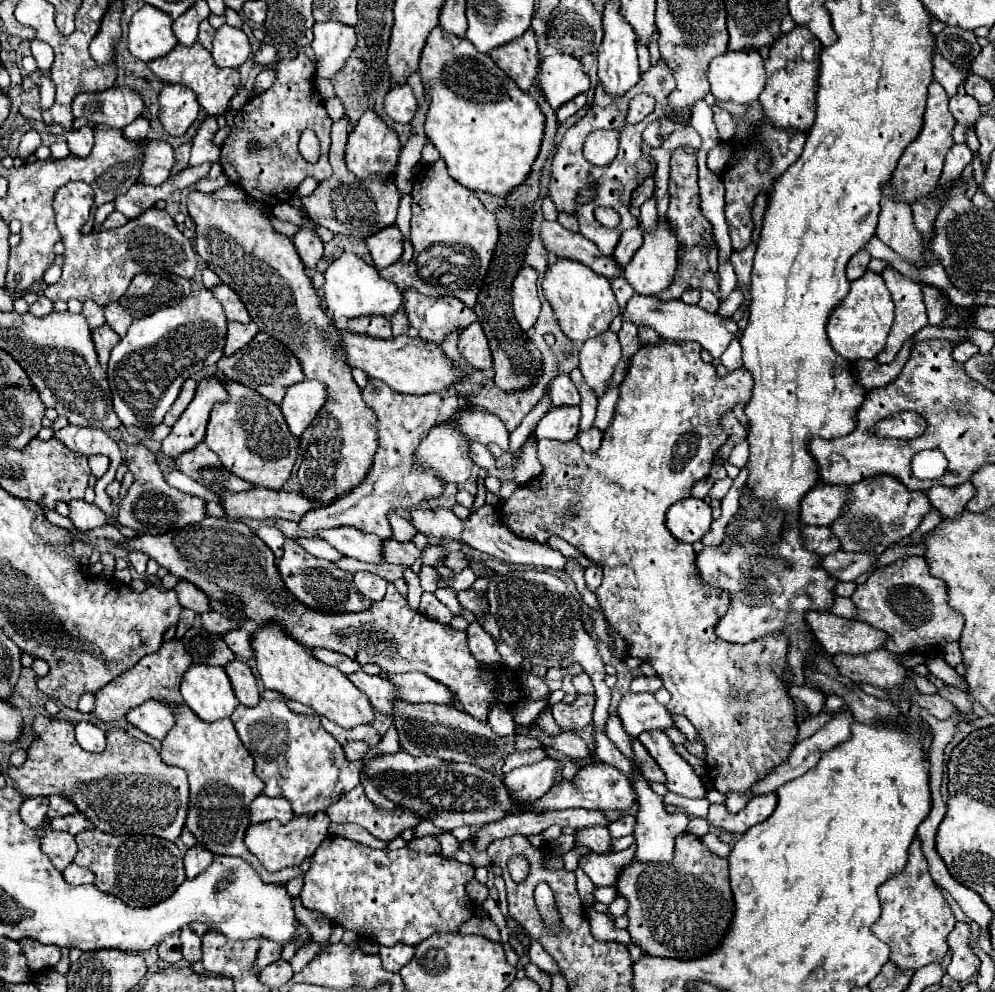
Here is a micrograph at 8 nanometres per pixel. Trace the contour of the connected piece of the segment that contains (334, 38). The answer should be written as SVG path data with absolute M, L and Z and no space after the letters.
M323 22L323 24L315 24L313 26L313 42L311 42L311 48L315 52L315 76L319 78L333 78L347 62L347 58L351 56L355 44L357 44L357 36L355 36L355 30L351 26L345 26L345 24L339 24L339 22Z

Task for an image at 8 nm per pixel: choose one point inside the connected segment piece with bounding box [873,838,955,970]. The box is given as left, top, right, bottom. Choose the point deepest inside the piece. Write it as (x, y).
(915, 921)

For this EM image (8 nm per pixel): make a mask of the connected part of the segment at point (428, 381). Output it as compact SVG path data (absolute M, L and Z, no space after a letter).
M337 330L341 350L347 358L347 366L361 368L369 378L377 378L397 392L407 394L429 394L439 392L453 382L459 382L461 378L461 366L451 368L451 362L441 354L441 348L437 344L425 342L421 338L409 338L409 336L397 336L389 340L381 338L369 338L363 334L353 334L349 330Z

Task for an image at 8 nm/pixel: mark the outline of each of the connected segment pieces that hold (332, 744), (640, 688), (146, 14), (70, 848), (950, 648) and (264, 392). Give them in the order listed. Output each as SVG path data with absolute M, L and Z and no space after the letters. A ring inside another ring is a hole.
M261 700L255 708L239 704L237 710L231 714L231 722L233 722L241 742L245 744L245 748L255 754L255 774L265 782L263 794L273 796L273 798L275 796L287 798L291 802L295 816L313 814L319 810L325 812L333 802L339 800L339 796L343 792L349 792L351 788L355 788L359 784L359 770L363 764L349 762L343 754L341 744L323 730L323 726L319 724L317 718L297 716L285 706L285 702Z
M639 676L631 684L631 692L649 692L649 690L659 690L661 687L663 687L663 682L657 676ZM649 680L653 680L655 684L649 684Z
M145 4L129 22L129 52L143 62L169 54L177 46L171 22L165 12Z
M47 822L39 834L41 834L41 850L49 856L53 866L59 872L63 872L77 854L75 836L71 836L67 832L49 832Z
M947 644L947 648L945 648L945 662L951 668L955 668L955 666L961 664L961 660L963 660L963 656L961 656L961 650L959 650L959 644Z
M259 332L247 346L243 346L241 350L237 350L235 354L223 356L217 362L217 368L219 368L219 372L225 378L229 378L233 382L239 382L239 384L243 384L243 386L259 392L261 396L265 396L273 404L281 404L281 400L285 396L285 390L291 384L301 382L305 378L305 374L301 370L301 364L295 358L295 354L285 344L281 344L279 340L267 336L265 332Z

